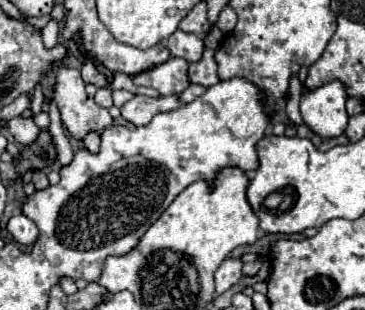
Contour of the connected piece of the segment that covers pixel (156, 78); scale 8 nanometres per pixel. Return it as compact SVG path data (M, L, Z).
M170 57L166 63L156 65L134 77L134 83L154 87L162 95L180 95L188 85L188 63L178 57Z

